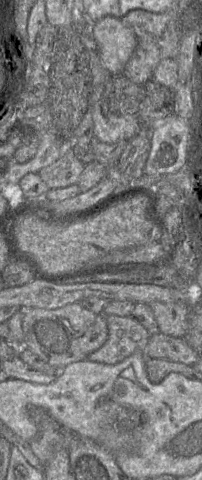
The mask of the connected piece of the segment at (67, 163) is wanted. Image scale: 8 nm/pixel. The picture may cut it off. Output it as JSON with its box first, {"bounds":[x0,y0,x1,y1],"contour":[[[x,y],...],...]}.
{"bounds":[38,151,84,189],"contour":[[[68,151],[53,164],[42,168],[38,174],[50,189],[64,188],[77,184],[84,166],[72,151]]]}

